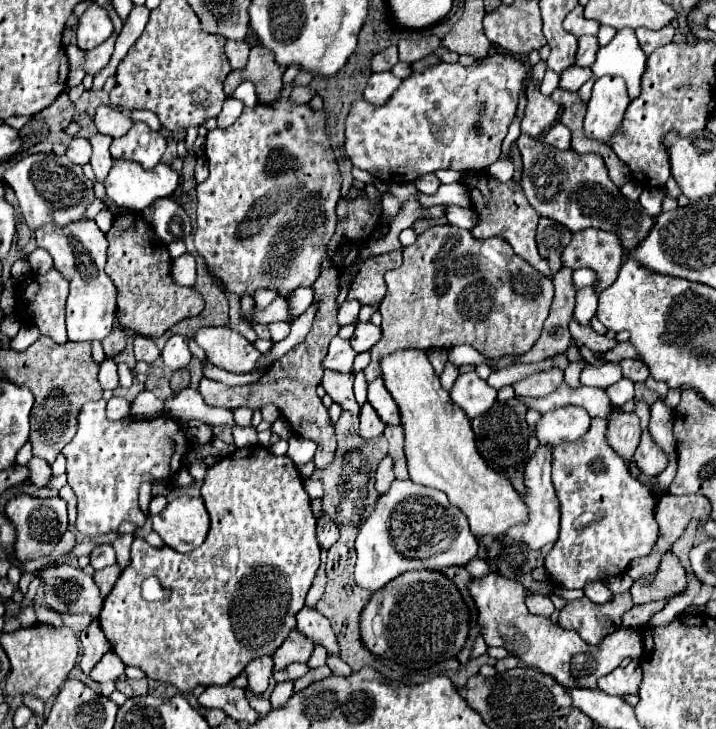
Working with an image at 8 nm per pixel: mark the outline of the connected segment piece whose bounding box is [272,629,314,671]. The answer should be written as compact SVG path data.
M294 629L288 635L288 639L284 641L284 645L280 645L280 649L272 655L274 671L280 671L280 669L284 669L284 667L288 667L290 663L296 663L296 661L306 663L310 659L312 651L314 651L312 643L298 629Z

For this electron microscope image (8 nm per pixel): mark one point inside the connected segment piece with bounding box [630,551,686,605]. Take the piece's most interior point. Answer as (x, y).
(671, 578)

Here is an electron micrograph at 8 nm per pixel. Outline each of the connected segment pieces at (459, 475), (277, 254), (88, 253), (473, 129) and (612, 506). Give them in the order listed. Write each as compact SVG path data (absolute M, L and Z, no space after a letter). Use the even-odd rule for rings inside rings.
M402 349L402 353L394 353L392 357L386 357L380 363L380 367L382 367L384 383L386 383L388 391L392 393L392 397L400 409L400 415L402 415L402 429L406 435L404 455L408 461L410 479L414 483L444 491L448 495L450 503L460 507L462 513L468 517L468 523L470 523L470 529L474 535L498 537L498 535L506 533L512 525L526 523L528 505L524 503L522 495L510 485L510 481L506 477L502 479L496 471L492 471L492 469L488 469L488 465L484 465L484 459L480 457L480 453L476 449L476 441L474 441L474 433L472 433L468 417L464 417L464 411L452 403L448 391L444 391L440 381L434 377L434 369L432 369L426 353Z
M284 85L282 87L282 95L274 105L262 105L258 103L256 109L248 109L244 107L242 115L226 129L212 129L206 135L206 145L204 145L204 153L208 157L208 165L210 165L210 177L202 183L196 185L196 193L198 193L198 205L196 205L196 215L198 215L198 227L194 233L194 243L198 253L204 257L206 261L206 271L210 277L220 279L224 289L236 295L254 295L254 291L258 289L274 289L278 293L278 297L288 297L292 295L296 289L300 287L312 287L320 275L320 267L324 257L328 255L328 245L336 233L336 201L340 197L340 173L338 173L338 165L334 159L334 151L330 147L330 141L326 137L326 127L324 127L324 113L316 113L312 111L308 105L290 105L288 103L288 95L292 91L292 85ZM286 227L292 227L292 237L284 239L282 231Z
M92 219L76 221L64 229L44 225L34 233L36 245L46 249L54 259L54 269L60 271L70 283L70 295L66 301L66 325L70 341L104 339L112 331L116 313L116 285L104 273L108 241Z
M496 53L468 67L440 61L424 71L412 71L396 89L394 97L382 107L368 105L364 99L352 105L346 119L346 157L354 167L372 173L382 183L412 183L438 169L474 169L488 167L500 157L502 141L518 107L520 91L530 81L530 67L510 53Z
M592 419L588 433L574 443L558 445L552 459L552 483L560 501L560 537L552 551L544 559L544 567L552 583L566 589L582 589L592 581L606 581L628 571L632 559L646 557L652 553L658 541L658 525L654 519L656 499L648 485L632 479L624 459L604 439L606 419Z

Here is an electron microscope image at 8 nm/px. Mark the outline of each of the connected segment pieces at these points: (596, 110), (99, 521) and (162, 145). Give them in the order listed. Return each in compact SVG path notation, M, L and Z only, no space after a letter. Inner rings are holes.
M602 77L594 83L592 99L588 101L586 117L584 117L584 135L588 139L602 141L610 145L614 133L622 127L622 117L630 97L626 93L626 85L620 77Z
M100 399L96 403L84 405L78 417L78 433L74 439L62 449L62 455L68 461L66 475L68 475L68 485L74 489L78 497L78 519L76 519L76 529L86 535L86 537L96 537L96 535L106 535L106 533L116 533L120 531L122 523L132 523L137 528L143 527L146 518L142 518L139 508L139 491L142 483L166 483L180 467L182 459L186 457L190 449L190 441L186 433L182 431L180 423L174 419L160 415L156 419L134 419L130 423L120 421L110 421L106 417L106 401Z
M136 123L132 129L114 139L110 153L116 161L136 161L144 165L146 171L154 169L160 163L160 157L166 149L166 139L152 131L146 123Z

